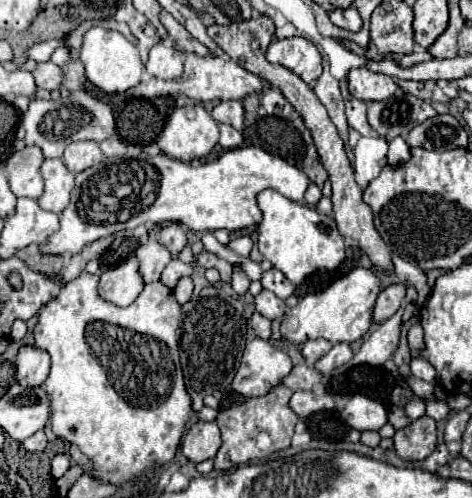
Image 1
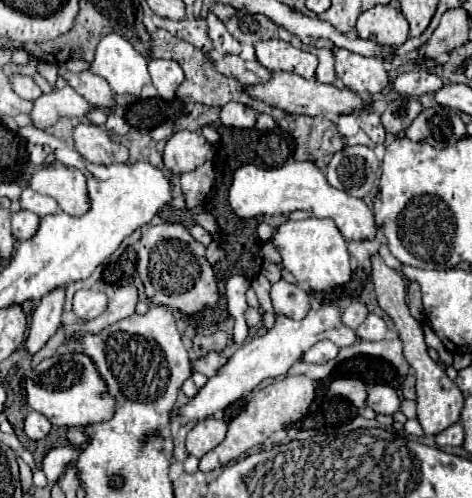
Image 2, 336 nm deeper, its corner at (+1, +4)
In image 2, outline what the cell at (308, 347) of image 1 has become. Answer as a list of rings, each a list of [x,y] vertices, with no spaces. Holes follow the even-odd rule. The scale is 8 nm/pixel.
[[[320,340],[316,342],[306,354],[304,354],[304,362],[314,362],[314,364],[324,364],[332,358],[336,358],[338,354],[338,346],[330,340]]]

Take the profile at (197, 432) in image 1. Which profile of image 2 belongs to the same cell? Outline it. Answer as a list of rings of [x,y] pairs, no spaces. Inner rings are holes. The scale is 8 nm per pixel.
[[[206,418],[196,422],[196,426],[186,436],[186,448],[192,456],[202,458],[208,450],[216,448],[226,436],[226,422],[216,418]]]

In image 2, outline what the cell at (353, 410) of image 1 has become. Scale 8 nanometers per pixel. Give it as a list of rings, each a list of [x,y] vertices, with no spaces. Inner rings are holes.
[[[369,384],[368,406],[376,412],[376,414],[394,414],[400,410],[400,396],[392,386],[382,384]]]

